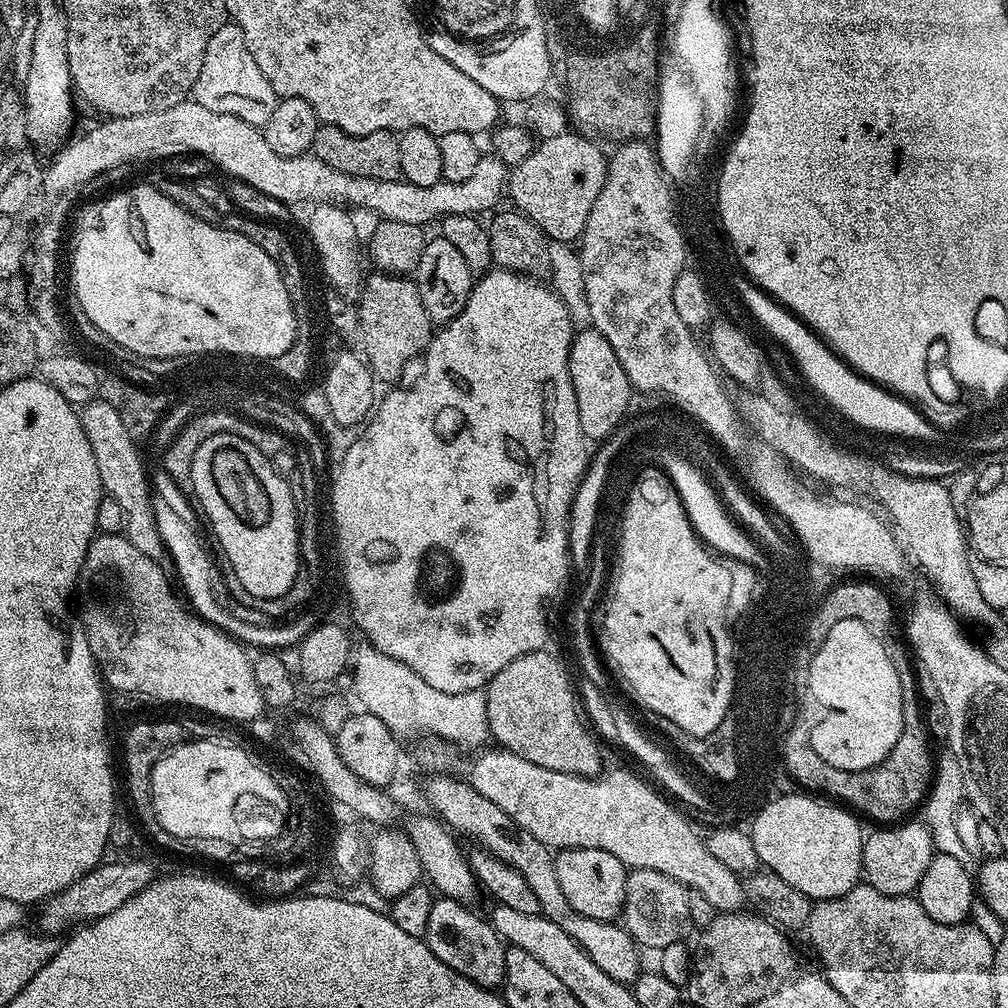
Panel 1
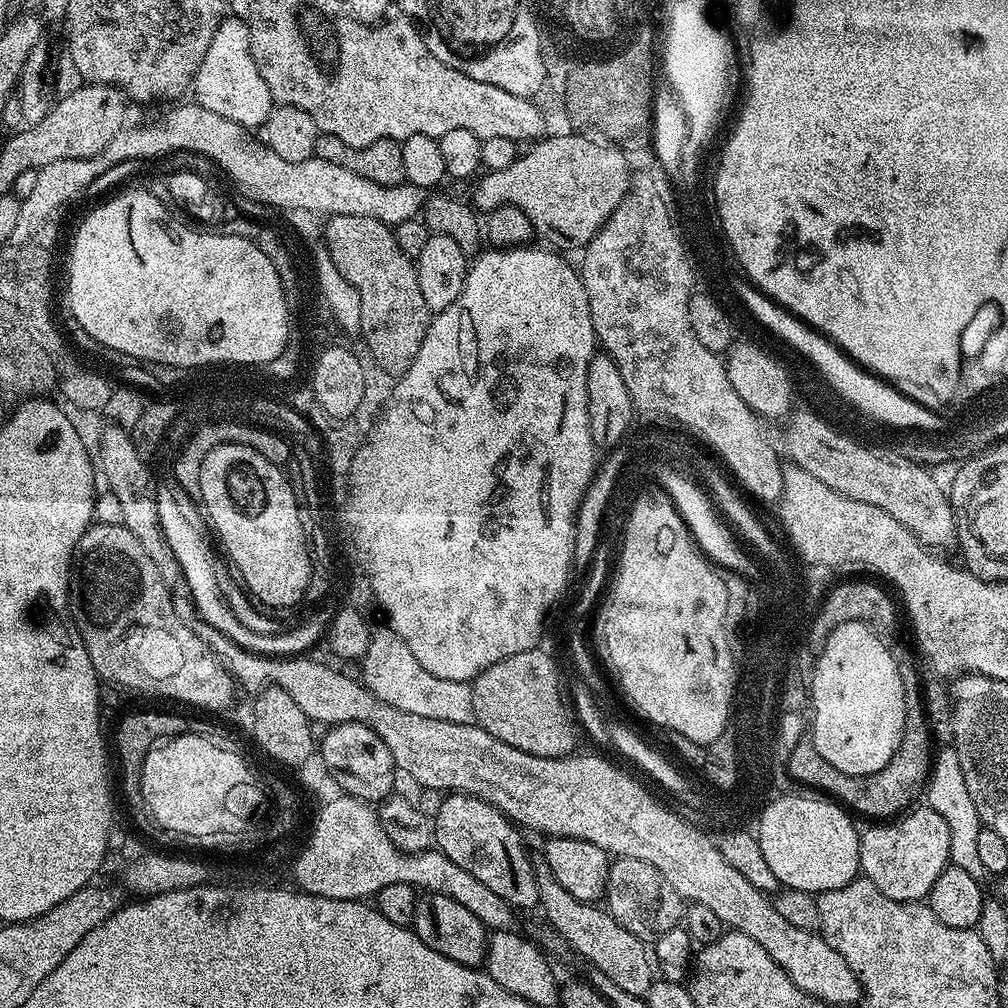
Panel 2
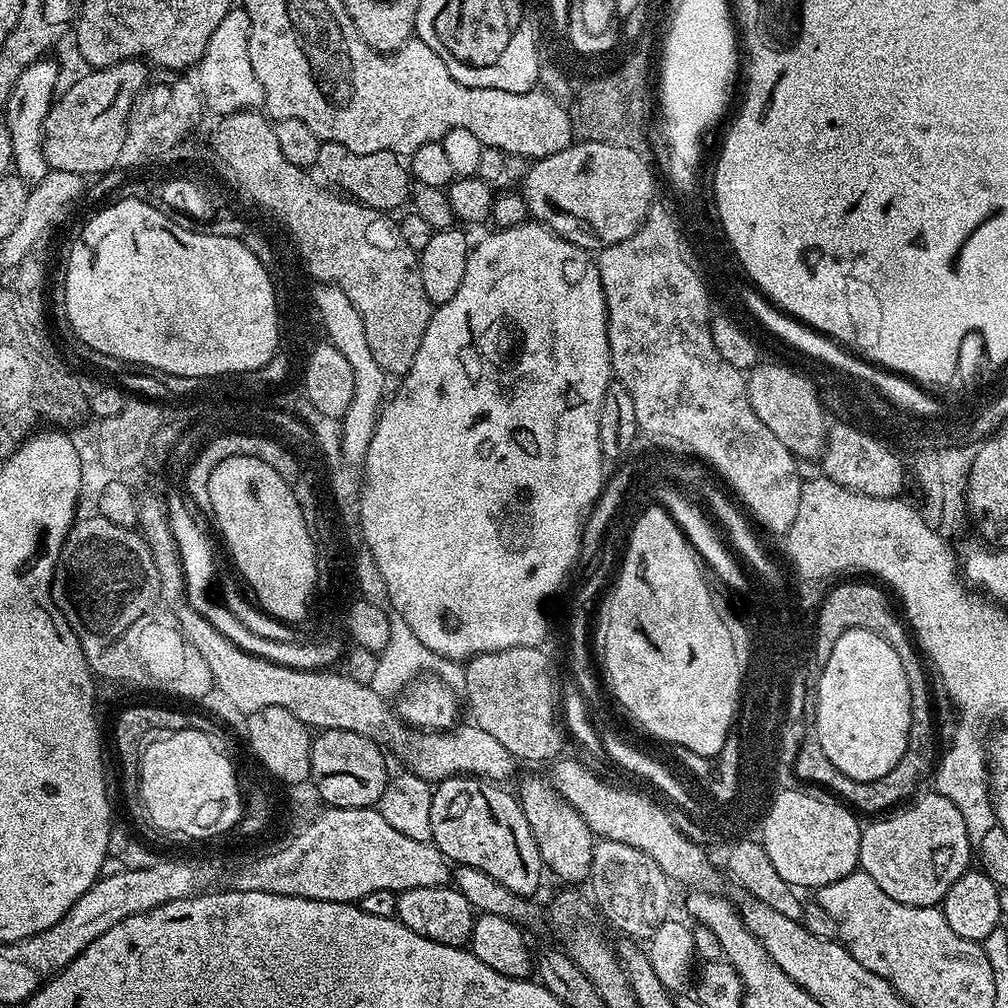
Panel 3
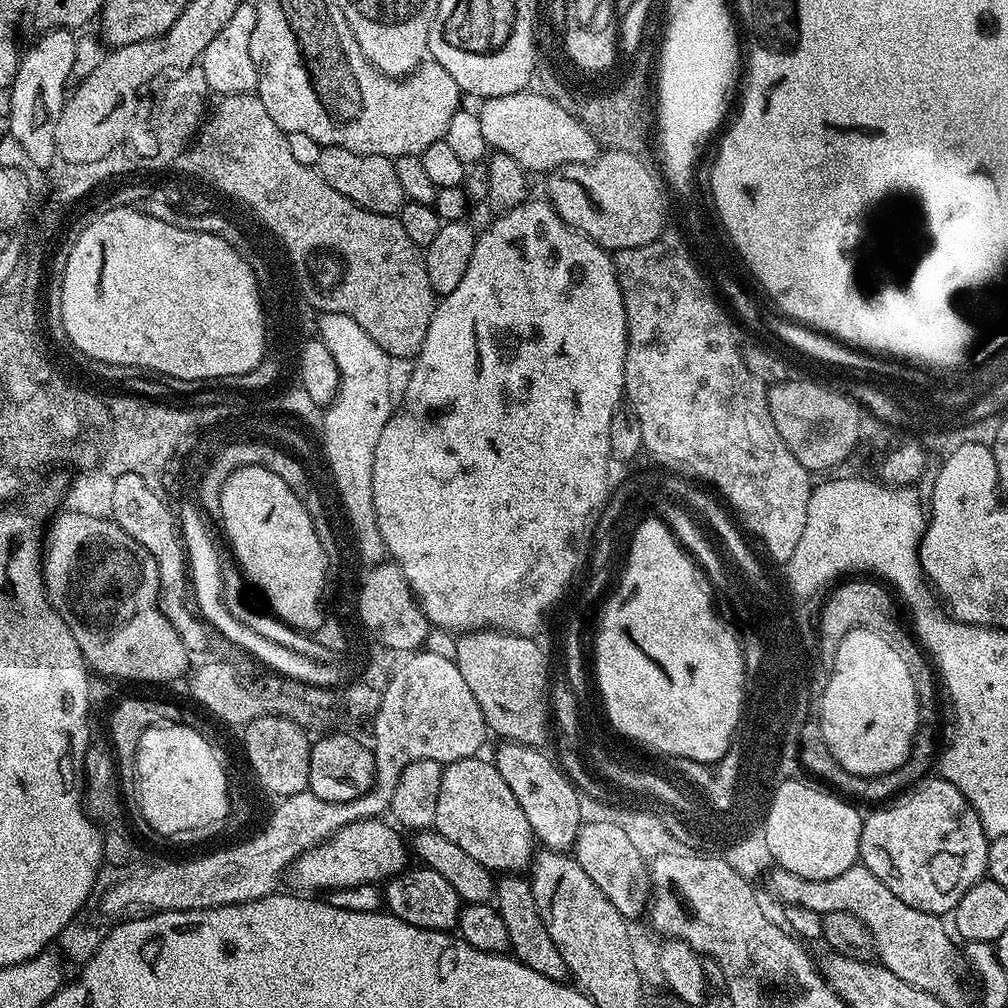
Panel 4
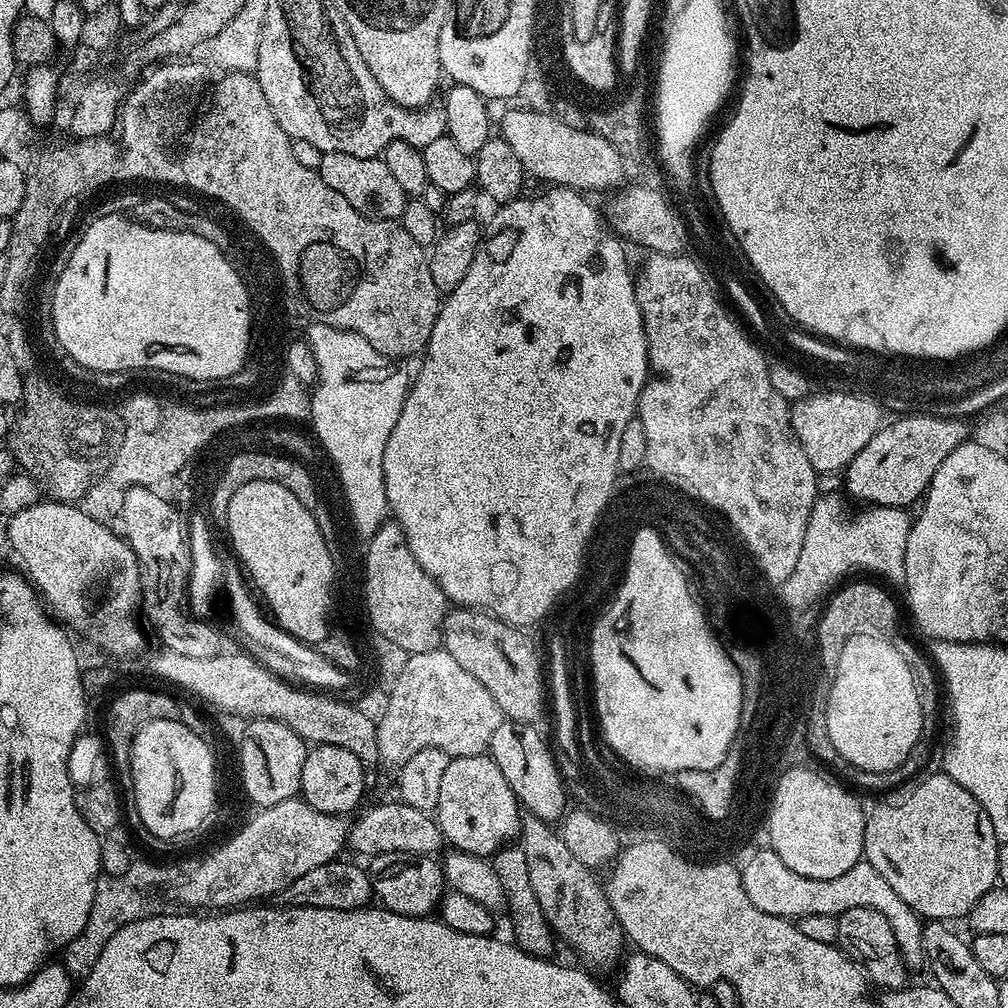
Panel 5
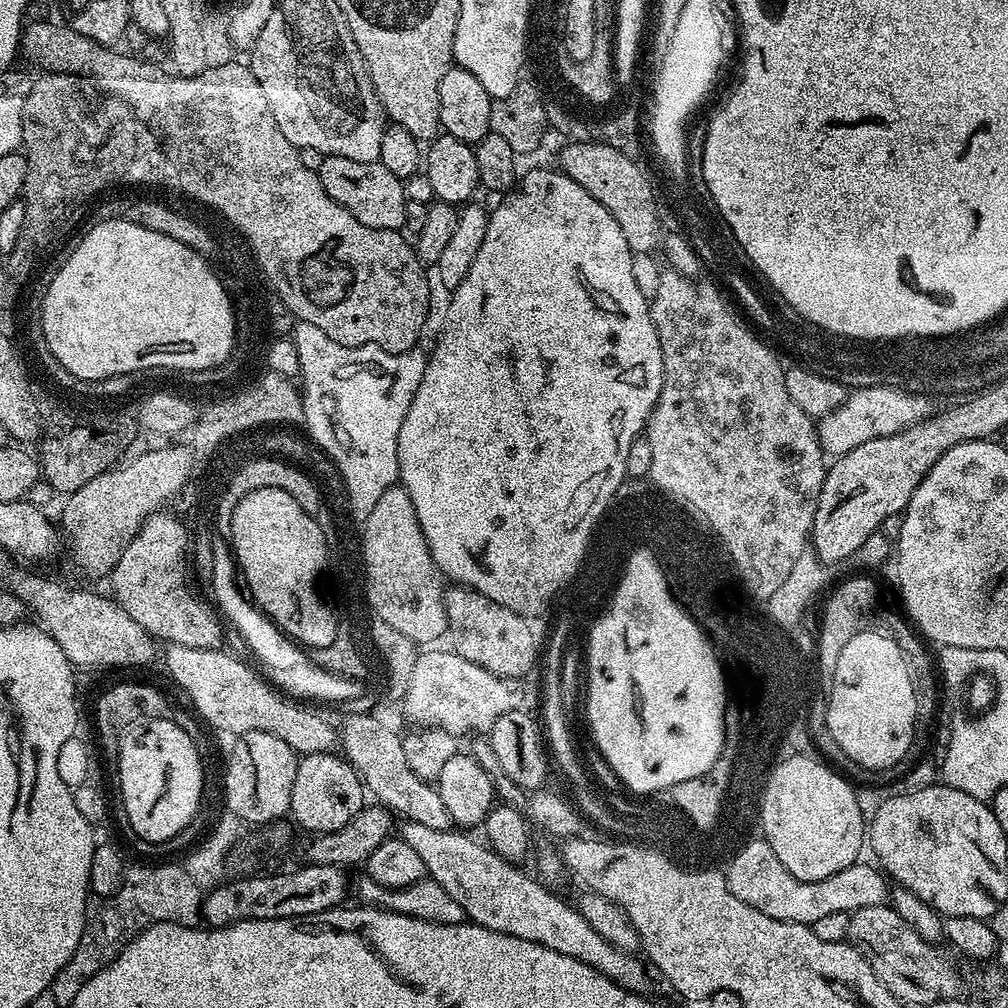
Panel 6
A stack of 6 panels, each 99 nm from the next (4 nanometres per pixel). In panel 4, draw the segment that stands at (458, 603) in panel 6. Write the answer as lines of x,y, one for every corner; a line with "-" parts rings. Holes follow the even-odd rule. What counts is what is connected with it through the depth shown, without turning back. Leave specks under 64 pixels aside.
468,630
456,640
456,665
478,698
478,706
493,733
513,744
540,748
548,740
550,690
544,686
544,664
540,652
525,638
509,639
503,630

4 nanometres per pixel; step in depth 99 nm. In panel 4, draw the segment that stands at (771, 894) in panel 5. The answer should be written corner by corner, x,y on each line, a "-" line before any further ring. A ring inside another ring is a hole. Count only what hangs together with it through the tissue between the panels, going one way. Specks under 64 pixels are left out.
857,862
844,874
838,874
838,878
825,880
802,878
779,866
773,867
771,874
768,888
781,900
781,905
854,914
854,918
862,921
872,932
875,959
890,970
890,974
898,974
902,982
910,982
910,986
934,994
946,1006
952,1006
963,998
964,992
956,981
958,948
952,945
953,937
950,932
948,937
944,929
945,921
929,912
914,910
914,906
906,906
906,902
902,902
902,898
898,898
898,894
894,894
894,890
890,890
890,886
879,880
866,865

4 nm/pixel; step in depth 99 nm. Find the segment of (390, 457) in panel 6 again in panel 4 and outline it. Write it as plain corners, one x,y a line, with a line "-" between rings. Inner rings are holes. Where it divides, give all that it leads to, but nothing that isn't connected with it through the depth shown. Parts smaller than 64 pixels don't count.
336,312
334,314
326,315
326,328
318,332
318,338
326,346
326,350
330,350
330,354
334,354
334,362
338,366
338,374
340,375
340,385
336,391
336,397
332,400
332,403
327,405
322,412
322,429
324,428
324,452
328,455
326,458
326,465
335,469
334,475
337,476
338,481
341,483
341,491
344,492
345,500
351,504
351,508
354,510
354,522
356,523
355,533
358,537
357,550
359,552
360,559
365,564
381,564
386,557
386,549
384,547
384,539
380,533
380,523
376,517
376,511
374,510
374,446
378,446
378,434
382,434
382,430
386,426
386,422
394,411
394,400
392,404
392,364
393,361
389,356
384,353
382,346
378,346
378,342
374,342
370,338
370,334
366,334
366,330
362,330
362,326
358,326
358,322
342,322
342,318
346,318
346,314

